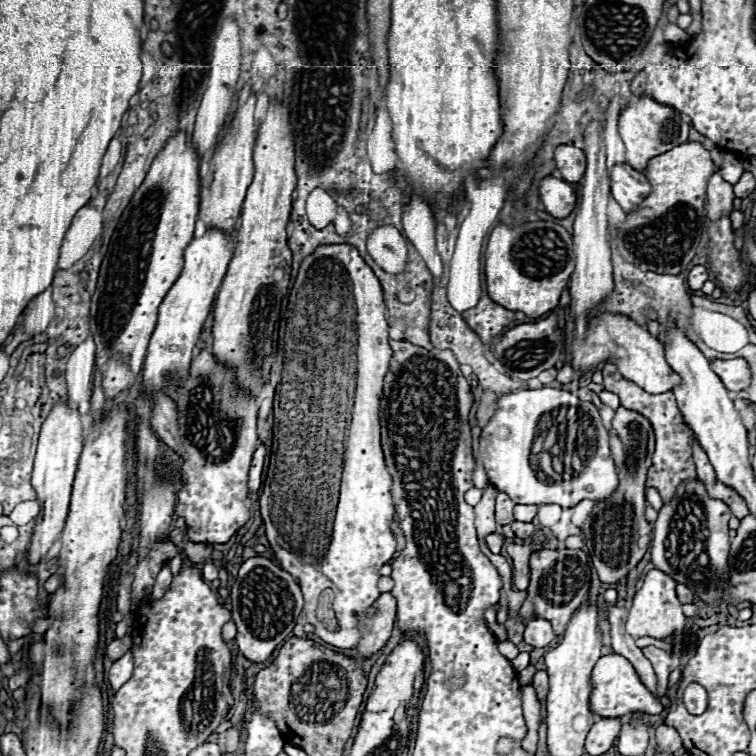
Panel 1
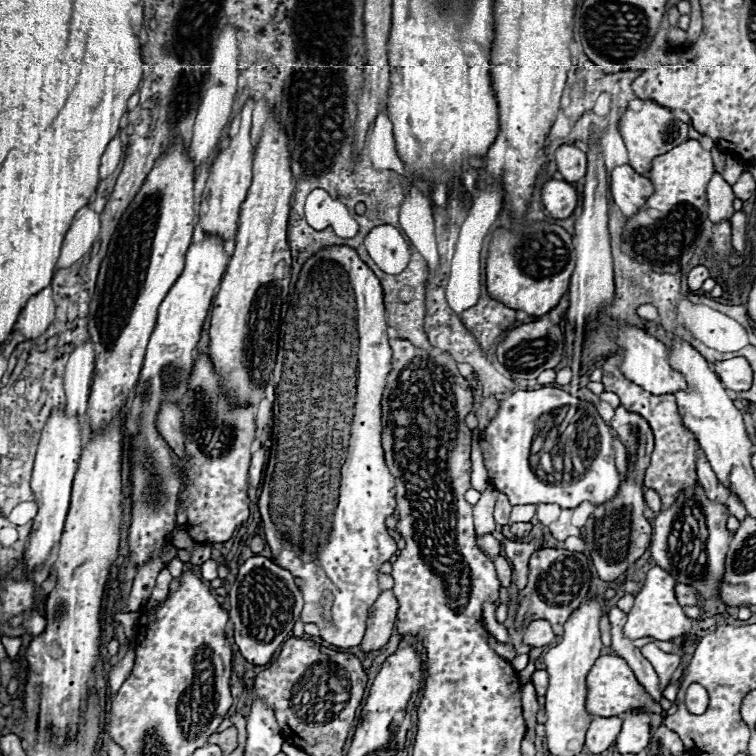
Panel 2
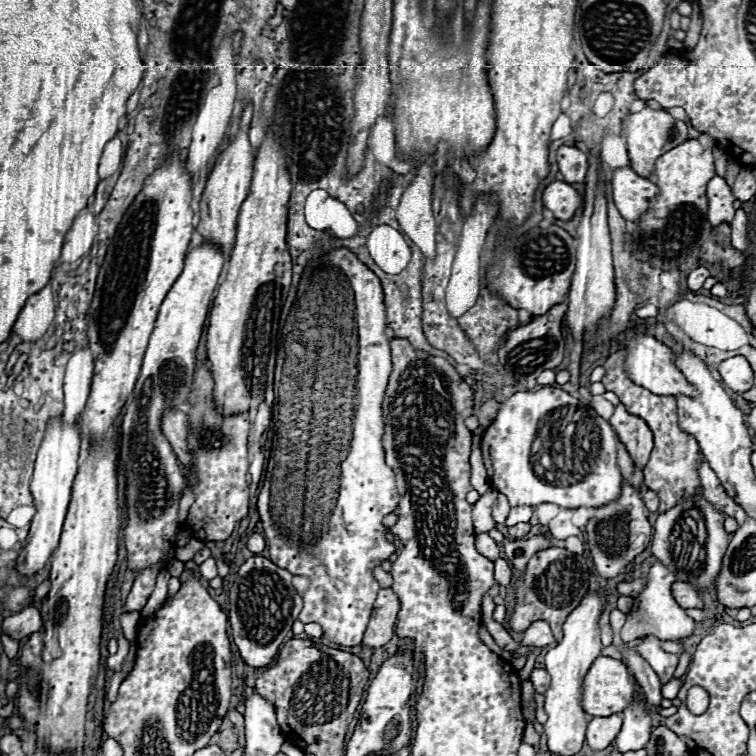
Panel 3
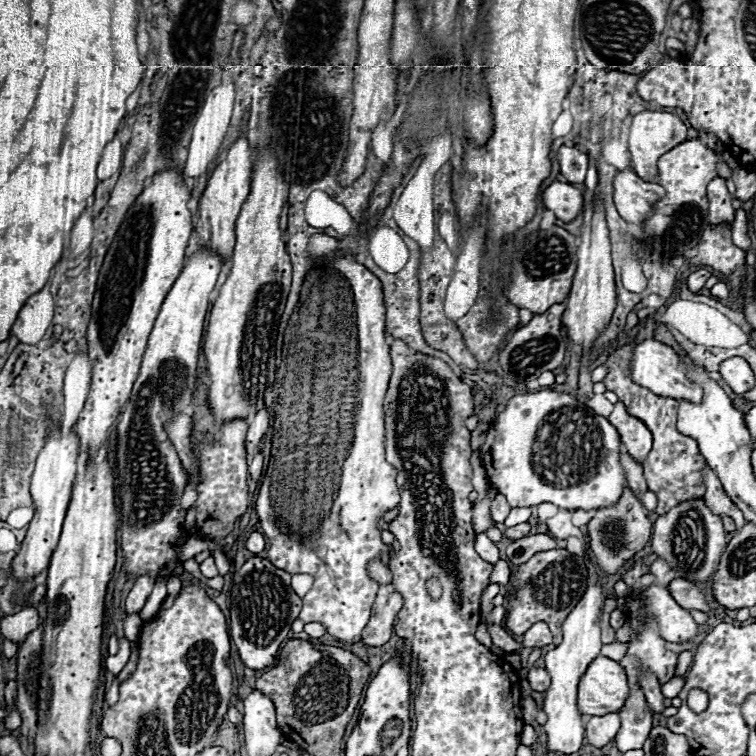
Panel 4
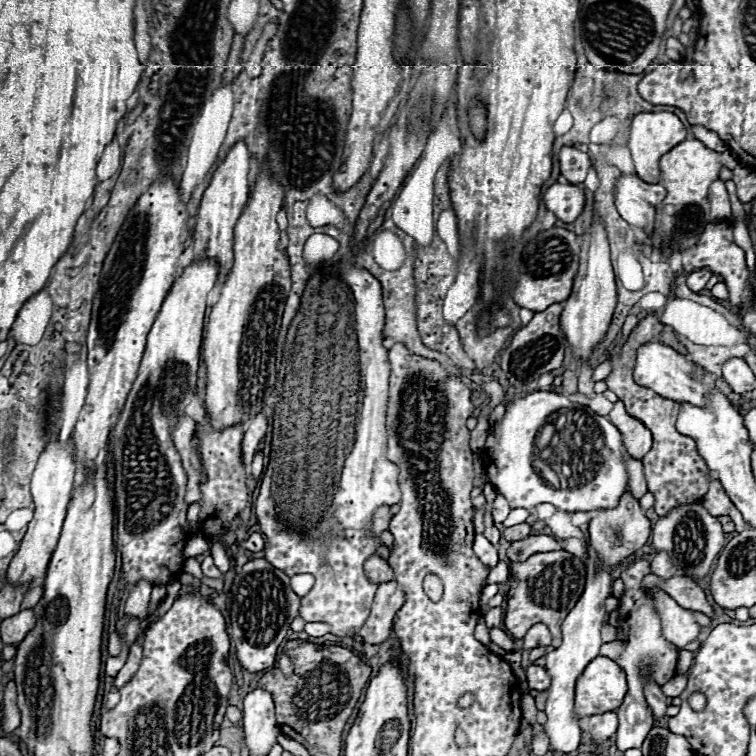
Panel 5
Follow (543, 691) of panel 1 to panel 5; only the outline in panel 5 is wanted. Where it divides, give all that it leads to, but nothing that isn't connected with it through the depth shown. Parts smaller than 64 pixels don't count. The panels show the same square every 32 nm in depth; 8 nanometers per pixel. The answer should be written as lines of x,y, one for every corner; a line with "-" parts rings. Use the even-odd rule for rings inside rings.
528,666
528,668
526,668
526,676
528,676
528,686
530,686
532,690
542,692
542,690
546,690
546,688
550,686
550,676
548,676
546,670
540,668
540,666

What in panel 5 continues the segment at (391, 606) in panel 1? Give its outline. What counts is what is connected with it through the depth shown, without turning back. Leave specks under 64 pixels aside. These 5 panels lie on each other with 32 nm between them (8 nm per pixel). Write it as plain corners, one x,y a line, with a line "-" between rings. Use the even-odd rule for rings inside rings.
394,582
380,584
376,590
376,598
372,604
372,612
362,626
362,640
366,644
382,644
390,638
392,626
394,626
394,616
406,602
404,592
398,588

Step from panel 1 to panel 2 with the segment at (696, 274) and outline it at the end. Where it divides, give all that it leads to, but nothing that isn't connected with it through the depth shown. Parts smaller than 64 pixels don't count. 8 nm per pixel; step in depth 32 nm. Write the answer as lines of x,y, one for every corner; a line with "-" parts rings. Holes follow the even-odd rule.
696,266
696,268
692,268
690,274
688,274
688,288
690,288
690,290
700,290
706,278
710,278
710,272
708,272
706,266

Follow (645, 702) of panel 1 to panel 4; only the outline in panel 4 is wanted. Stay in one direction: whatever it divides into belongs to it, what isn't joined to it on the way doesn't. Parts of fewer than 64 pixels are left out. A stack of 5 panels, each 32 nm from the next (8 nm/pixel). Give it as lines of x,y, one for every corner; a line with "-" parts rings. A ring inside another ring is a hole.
598,656
586,670
578,688
578,708
586,716
620,712
630,696
626,670
606,656

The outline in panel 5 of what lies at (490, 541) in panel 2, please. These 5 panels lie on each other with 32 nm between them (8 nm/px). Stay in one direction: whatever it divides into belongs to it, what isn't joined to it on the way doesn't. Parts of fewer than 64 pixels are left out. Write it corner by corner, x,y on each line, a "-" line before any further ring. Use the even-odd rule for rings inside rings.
476,534
474,552
484,564
488,564
488,566
496,566
498,564
498,550
490,544
490,540
484,534

